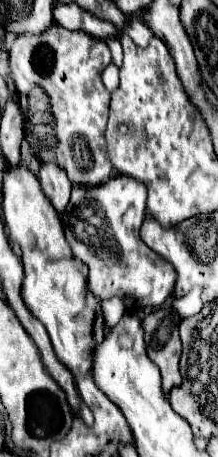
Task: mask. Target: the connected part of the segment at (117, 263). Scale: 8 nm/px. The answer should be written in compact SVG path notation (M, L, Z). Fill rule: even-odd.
M114 176L108 182L100 184L100 186L74 186L72 188L72 200L66 208L66 212L60 216L64 232L66 232L66 240L74 252L74 256L78 260L82 260L90 274L88 274L88 288L100 298L100 300L108 300L112 296L118 298L132 298L136 302L132 302L132 306L136 308L138 302L144 300L144 308L152 306L158 308L174 290L176 284L176 270L172 268L170 262L166 262L162 256L158 256L154 250L150 250L138 230L142 226L142 220L146 216L146 186L142 186L142 182L130 178L130 176Z

